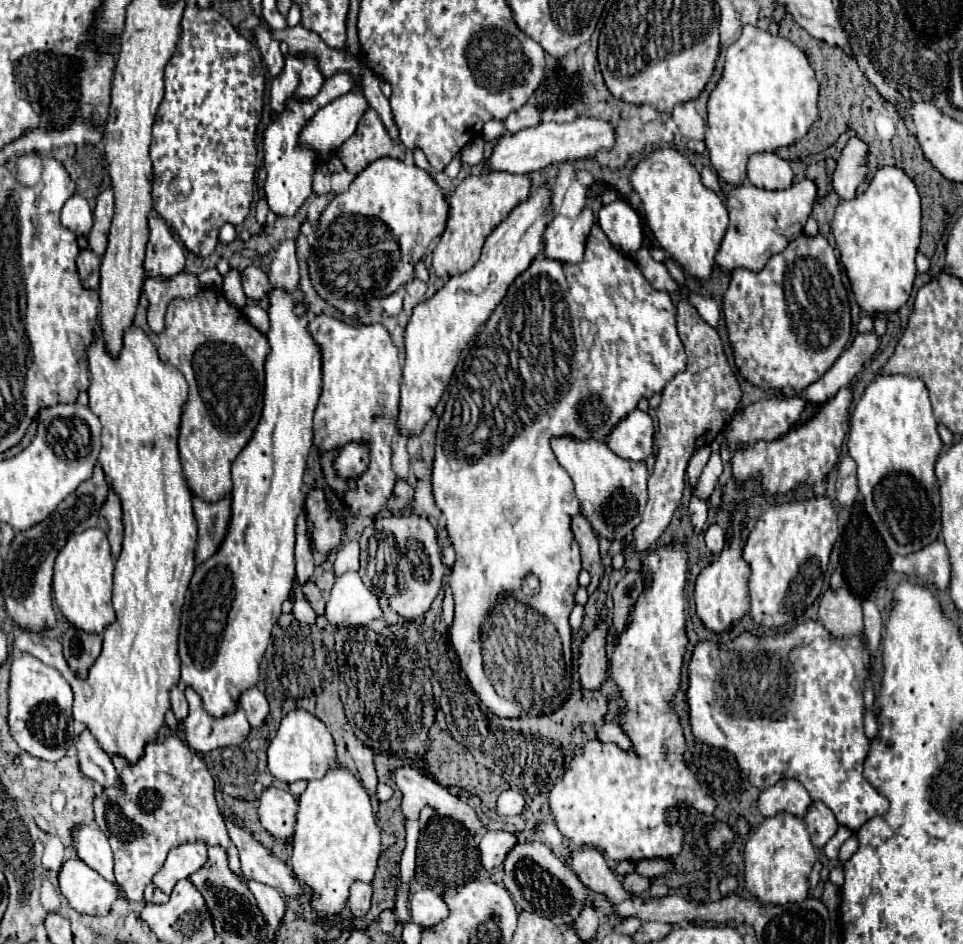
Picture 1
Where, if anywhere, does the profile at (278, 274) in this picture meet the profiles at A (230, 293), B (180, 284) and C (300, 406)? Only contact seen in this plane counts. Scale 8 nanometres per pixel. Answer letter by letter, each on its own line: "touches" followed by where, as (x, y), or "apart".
A: apart
B: apart
C: touches (283, 289)

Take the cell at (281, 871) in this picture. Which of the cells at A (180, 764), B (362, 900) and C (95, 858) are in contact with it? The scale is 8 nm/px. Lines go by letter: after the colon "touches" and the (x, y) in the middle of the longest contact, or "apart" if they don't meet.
A: touches (237, 848)
B: apart
C: apart

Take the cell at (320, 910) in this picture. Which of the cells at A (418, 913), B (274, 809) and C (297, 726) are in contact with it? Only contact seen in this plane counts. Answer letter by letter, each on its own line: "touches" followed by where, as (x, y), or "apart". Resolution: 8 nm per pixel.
A: apart
B: touches (295, 819)
C: touches (325, 773)

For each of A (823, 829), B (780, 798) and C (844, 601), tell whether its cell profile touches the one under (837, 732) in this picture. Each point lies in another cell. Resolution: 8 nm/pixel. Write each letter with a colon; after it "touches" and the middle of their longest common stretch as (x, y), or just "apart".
A: touches (830, 809)
B: touches (796, 781)
C: touches (835, 635)

